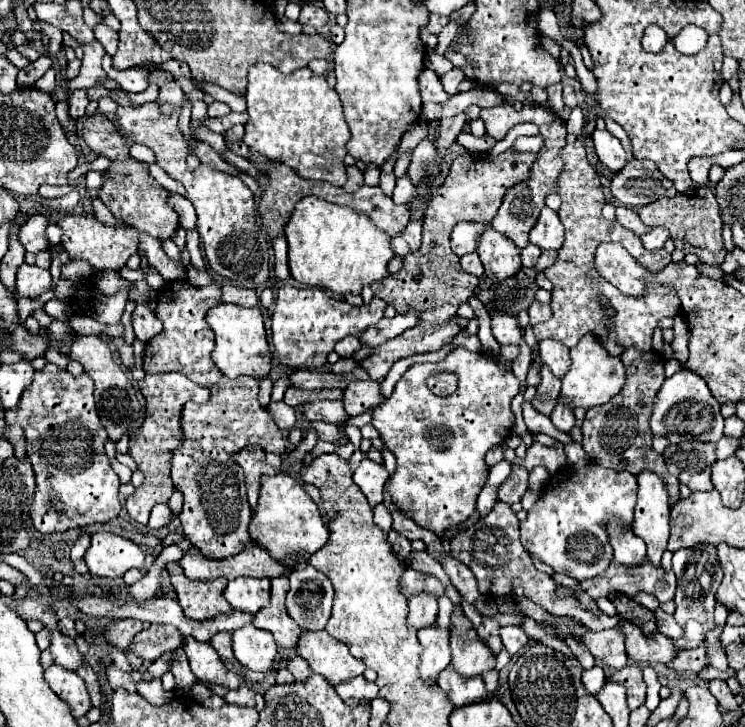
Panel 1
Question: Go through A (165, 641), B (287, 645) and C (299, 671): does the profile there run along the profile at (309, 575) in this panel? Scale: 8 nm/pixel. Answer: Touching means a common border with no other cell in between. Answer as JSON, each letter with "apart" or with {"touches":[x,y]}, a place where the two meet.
{"A":"apart","B":{"touches":[286,606]},"C":"apart"}

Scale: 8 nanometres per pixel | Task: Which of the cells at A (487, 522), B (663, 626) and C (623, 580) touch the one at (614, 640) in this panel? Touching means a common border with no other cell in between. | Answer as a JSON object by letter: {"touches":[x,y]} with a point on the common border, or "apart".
{"A":{"touches":[601,629]},"B":"apart","C":"apart"}

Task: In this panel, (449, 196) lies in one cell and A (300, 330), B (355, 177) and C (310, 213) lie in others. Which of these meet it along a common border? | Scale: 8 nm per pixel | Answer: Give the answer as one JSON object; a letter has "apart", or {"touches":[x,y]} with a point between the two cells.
{"A":{"touches":[381,299]},"B":"apart","C":{"touches":[380,279]}}

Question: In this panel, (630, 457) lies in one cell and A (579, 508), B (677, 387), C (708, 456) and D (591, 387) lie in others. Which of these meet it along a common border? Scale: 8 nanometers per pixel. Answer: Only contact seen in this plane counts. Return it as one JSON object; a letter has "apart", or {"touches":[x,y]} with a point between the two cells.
{"A":{"touches":[612,468]},"B":{"touches":[652,407]},"C":{"touches":[669,471]},"D":{"touches":[619,391]}}

